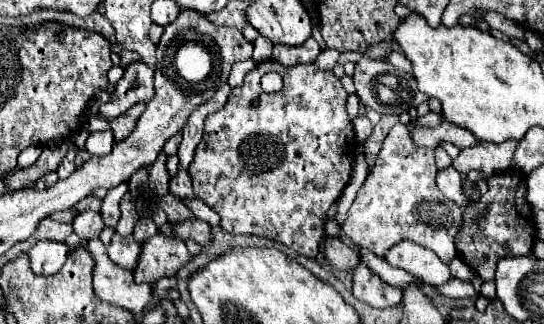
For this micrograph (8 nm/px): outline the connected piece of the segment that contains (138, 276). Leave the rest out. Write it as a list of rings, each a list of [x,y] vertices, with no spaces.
[[[155,234],[143,242],[141,258],[138,260],[139,270],[143,272],[133,272],[134,281],[152,284],[163,276],[175,276],[181,266],[191,262],[191,258],[193,256],[183,240]]]

